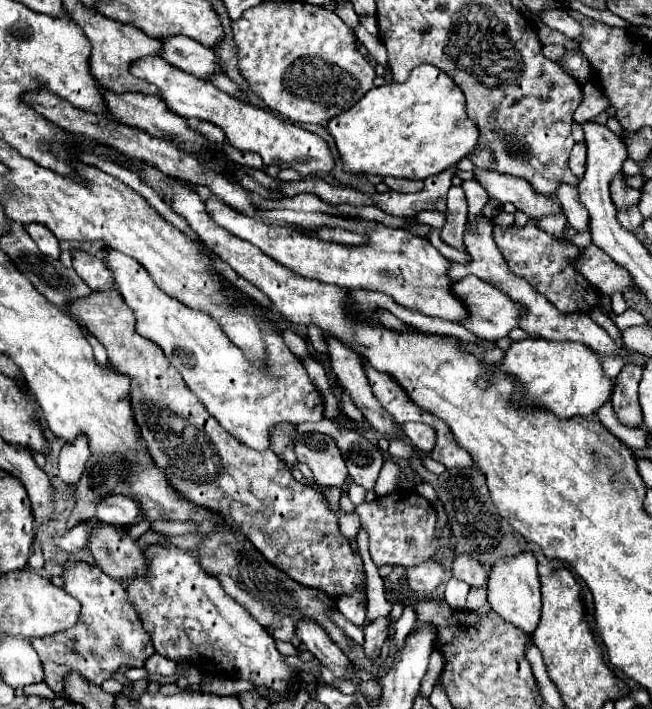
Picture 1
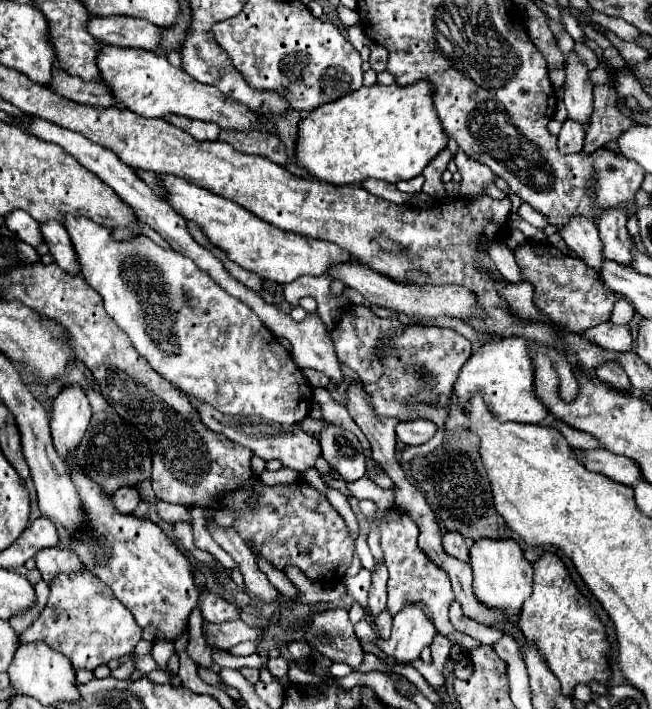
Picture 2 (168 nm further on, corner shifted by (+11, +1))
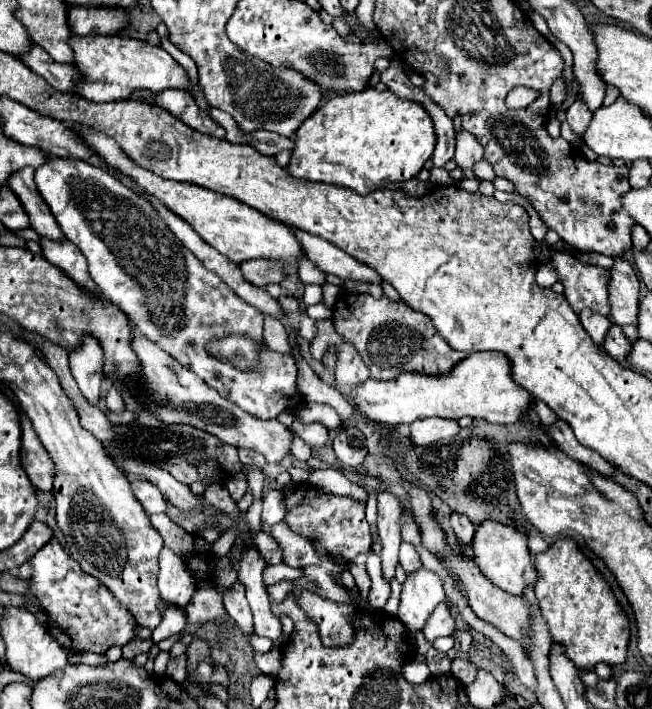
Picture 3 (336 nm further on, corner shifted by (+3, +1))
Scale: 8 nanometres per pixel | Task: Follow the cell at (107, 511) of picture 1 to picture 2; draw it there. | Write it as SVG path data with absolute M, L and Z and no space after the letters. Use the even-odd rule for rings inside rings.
M122 486L120 490L114 492L114 504L122 514L132 514L140 504L140 500L142 498L134 486Z

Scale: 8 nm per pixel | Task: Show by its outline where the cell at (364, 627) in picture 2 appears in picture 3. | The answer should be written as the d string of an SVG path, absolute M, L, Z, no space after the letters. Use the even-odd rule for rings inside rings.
M408 660L408 662L402 666L402 674L404 674L404 678L406 678L410 684L424 684L424 682L428 680L428 676L430 676L430 670L428 670L428 666L426 666L424 662L416 664L416 662Z

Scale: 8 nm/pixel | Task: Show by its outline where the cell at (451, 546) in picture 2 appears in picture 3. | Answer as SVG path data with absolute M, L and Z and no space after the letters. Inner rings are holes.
M452 514L452 516L450 516L450 522L452 522L452 528L454 528L454 534L456 534L458 542L460 542L462 546L472 544L476 526L474 526L466 516L462 516L462 514Z

